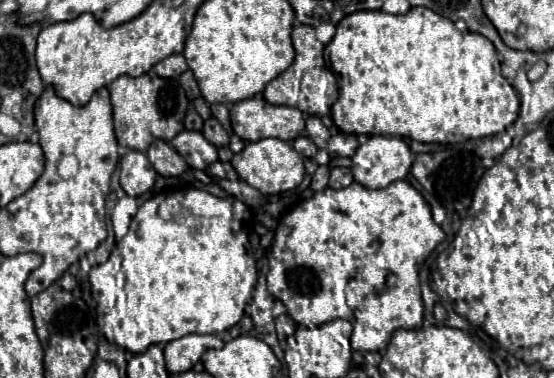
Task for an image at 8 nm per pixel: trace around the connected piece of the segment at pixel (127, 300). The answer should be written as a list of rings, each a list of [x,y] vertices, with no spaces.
[[[186,187],[186,189],[178,189],[174,193],[168,193],[168,195],[156,195],[156,197],[148,199],[134,215],[128,233],[116,243],[114,251],[110,253],[110,259],[104,265],[96,265],[90,269],[90,285],[92,285],[92,297],[96,301],[98,327],[104,333],[104,337],[122,349],[128,349],[132,353],[144,353],[150,345],[166,345],[184,335],[191,333],[218,335],[222,331],[234,327],[240,321],[240,317],[244,315],[244,307],[246,307],[248,299],[252,297],[254,285],[258,279],[256,261],[252,259],[252,255],[246,249],[250,225],[252,225],[252,213],[248,213],[248,207],[242,205],[236,197],[214,197],[206,191]]]

